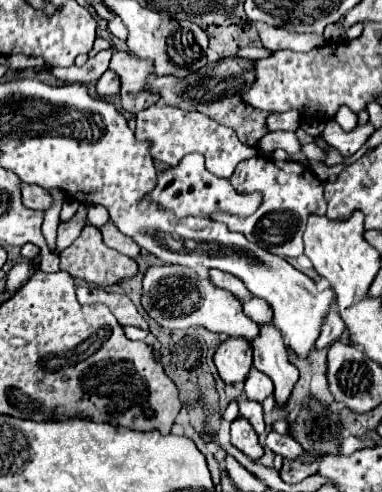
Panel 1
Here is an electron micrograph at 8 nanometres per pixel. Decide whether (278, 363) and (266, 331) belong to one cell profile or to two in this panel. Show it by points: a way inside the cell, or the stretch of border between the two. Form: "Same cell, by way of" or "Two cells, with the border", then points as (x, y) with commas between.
Same cell, by way of (280, 357)

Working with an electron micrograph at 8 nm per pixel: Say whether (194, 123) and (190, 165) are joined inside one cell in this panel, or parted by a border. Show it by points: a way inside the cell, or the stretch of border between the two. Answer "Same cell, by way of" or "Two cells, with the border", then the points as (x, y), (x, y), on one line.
Two cells, with the border (170, 167), (176, 166), (186, 155), (199, 153), (204, 156), (205, 166), (211, 174), (219, 178), (229, 179)

